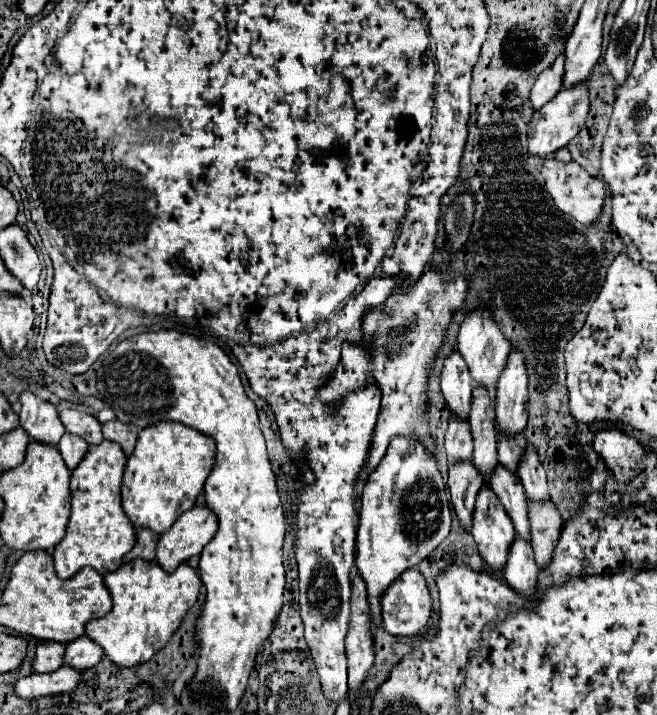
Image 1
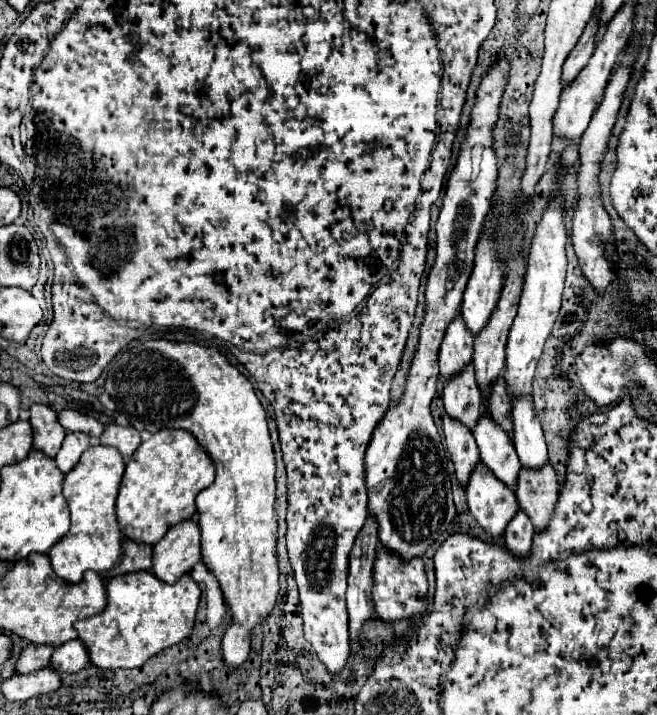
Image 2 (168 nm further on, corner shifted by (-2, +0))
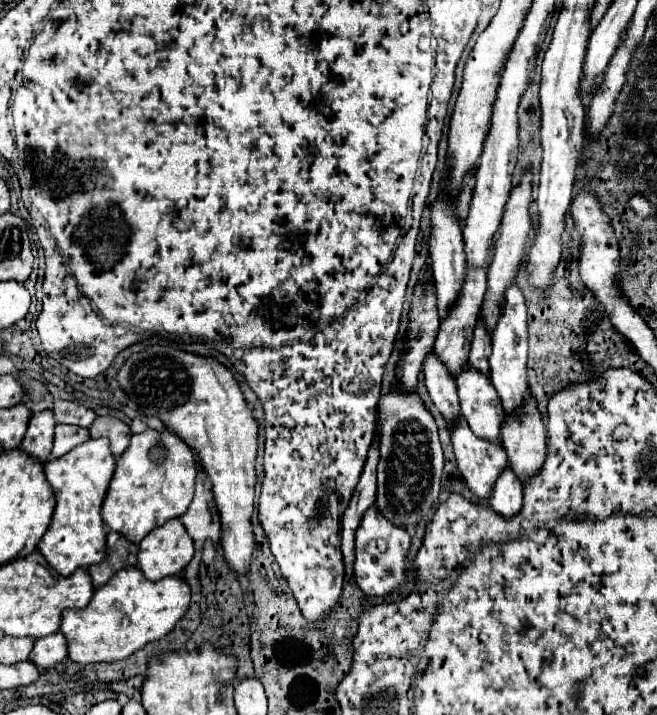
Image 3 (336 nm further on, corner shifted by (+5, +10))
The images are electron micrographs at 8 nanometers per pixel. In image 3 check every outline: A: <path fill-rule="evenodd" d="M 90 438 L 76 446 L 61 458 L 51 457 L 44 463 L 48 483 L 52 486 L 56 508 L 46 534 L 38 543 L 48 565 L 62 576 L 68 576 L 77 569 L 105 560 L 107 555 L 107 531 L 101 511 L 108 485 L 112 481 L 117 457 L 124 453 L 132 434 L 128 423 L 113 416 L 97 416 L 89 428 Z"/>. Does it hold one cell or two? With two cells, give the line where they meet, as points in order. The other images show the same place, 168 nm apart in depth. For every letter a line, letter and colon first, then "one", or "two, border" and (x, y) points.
A: two, border (90, 438), (104, 436), (108, 441), (109, 449), (116, 457)

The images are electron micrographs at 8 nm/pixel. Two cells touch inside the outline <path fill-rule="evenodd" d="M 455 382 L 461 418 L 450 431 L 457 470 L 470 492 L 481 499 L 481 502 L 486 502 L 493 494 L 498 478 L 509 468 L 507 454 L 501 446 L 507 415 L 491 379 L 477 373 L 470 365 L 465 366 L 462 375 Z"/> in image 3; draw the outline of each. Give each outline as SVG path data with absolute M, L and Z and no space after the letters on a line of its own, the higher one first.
M469 365L455 382L463 421L481 441L501 445L507 415L491 379L480 375Z
M463 417L459 419L450 431L457 470L459 470L463 483L474 496L481 499L481 502L486 502L493 494L498 478L503 474L504 470L509 468L508 457L503 446L489 444L488 441L481 441L480 438L472 433L469 426L463 421Z

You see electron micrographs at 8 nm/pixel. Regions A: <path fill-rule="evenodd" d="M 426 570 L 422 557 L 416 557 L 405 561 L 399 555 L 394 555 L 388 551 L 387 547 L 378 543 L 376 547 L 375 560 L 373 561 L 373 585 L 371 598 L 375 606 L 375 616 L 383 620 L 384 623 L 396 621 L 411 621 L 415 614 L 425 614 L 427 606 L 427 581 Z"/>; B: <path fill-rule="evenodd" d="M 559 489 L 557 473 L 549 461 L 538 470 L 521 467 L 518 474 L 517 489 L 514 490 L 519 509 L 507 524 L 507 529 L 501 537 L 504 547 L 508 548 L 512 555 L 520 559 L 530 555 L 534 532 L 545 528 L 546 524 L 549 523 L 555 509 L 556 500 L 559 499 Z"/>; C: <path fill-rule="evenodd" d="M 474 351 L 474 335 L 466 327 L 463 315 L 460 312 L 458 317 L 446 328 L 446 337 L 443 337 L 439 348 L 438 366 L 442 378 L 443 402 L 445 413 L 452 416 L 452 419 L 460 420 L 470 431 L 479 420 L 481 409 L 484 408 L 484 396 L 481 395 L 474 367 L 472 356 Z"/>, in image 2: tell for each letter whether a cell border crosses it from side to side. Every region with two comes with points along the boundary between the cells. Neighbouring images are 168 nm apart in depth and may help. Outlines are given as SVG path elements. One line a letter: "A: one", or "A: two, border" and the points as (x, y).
A: one
B: two, border (519, 507), (524, 511), (536, 530)
C: two, border (471, 363), (455, 375), (442, 379)

